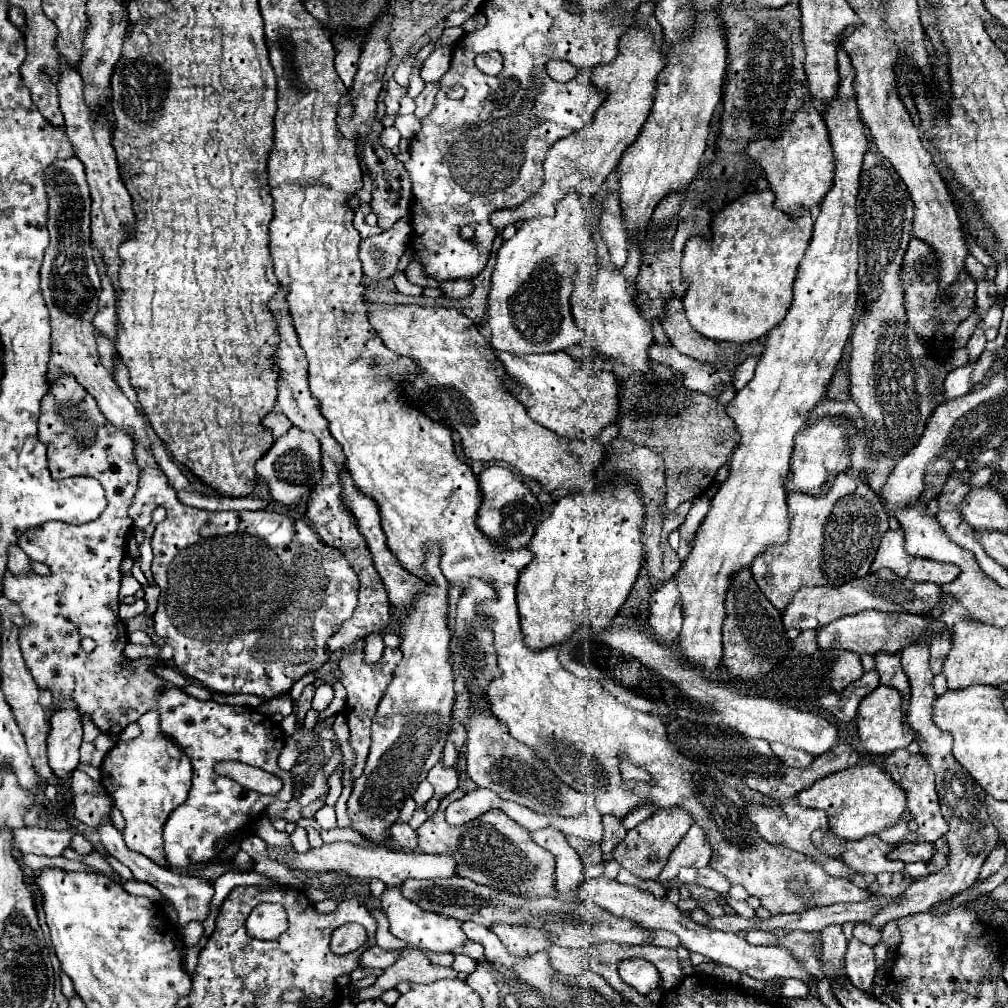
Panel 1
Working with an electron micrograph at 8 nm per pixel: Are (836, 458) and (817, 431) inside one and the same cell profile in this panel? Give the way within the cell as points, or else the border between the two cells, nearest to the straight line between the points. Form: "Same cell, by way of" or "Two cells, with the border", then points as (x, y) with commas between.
Same cell, by way of (835, 454)

